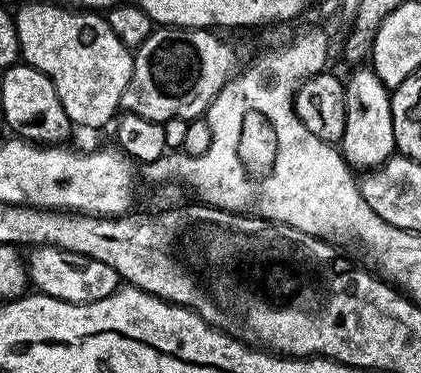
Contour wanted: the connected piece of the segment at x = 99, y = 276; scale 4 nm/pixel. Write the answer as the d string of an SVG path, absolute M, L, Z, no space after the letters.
M36 245L26 254L25 264L30 284L46 297L68 301L74 305L84 305L85 303L97 303L97 299L105 299L113 295L121 287L121 279L113 267L108 267L106 263L101 263L101 259L89 259L85 255L79 255L73 251L65 251L57 247L48 245Z

